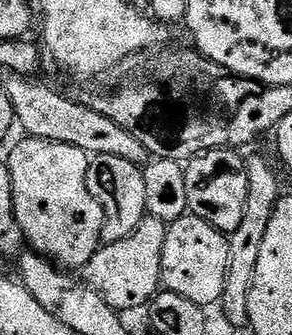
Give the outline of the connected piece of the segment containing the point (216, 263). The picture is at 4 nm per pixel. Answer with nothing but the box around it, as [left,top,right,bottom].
[162,213,228,308]

